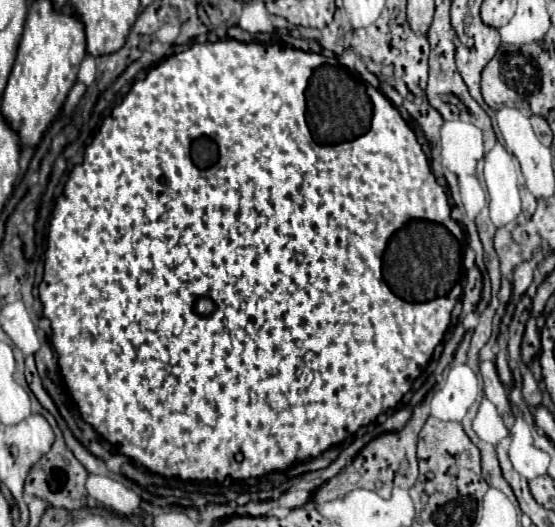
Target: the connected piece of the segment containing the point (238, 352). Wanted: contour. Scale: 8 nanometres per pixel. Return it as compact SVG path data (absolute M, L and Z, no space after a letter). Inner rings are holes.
M233 38L217 40L217 42L207 40L203 44L193 44L187 50L173 54L167 60L149 68L145 78L137 80L131 86L129 94L123 98L123 102L113 108L109 118L103 120L93 142L85 148L83 162L77 164L69 172L69 178L63 186L63 196L57 198L57 202L55 202L53 216L49 222L49 232L47 232L45 272L43 272L43 280L39 282L39 300L43 302L43 314L51 320L53 348L59 356L57 362L61 360L59 372L63 376L63 382L65 382L69 394L73 396L83 420L87 424L91 424L93 430L99 432L109 444L113 444L119 454L127 456L135 464L141 464L155 474L179 476L183 480L219 480L221 482L225 478L231 478L231 480L259 478L259 476L265 476L275 470L285 470L291 464L297 464L301 460L321 456L321 452L329 450L333 444L343 442L347 436L357 432L361 426L373 422L381 412L397 406L401 402L401 398L411 390L411 382L423 372L435 346L443 340L443 336L451 324L451 312L455 306L455 300L451 298L451 290L461 280L461 242L459 242L459 238L463 234L461 234L459 224L451 218L447 194L437 184L435 176L431 174L427 156L423 154L415 132L401 118L398 108L379 89L370 85L366 85L366 89L367 92L365 92L365 84L359 78L355 78L353 72L349 72L345 66L337 64L336 58L329 59L323 54L297 50L293 46L281 48L281 44L259 44L259 42L245 44L245 42L239 42ZM329 63L337 65L333 66L333 82L311 80L311 74L315 68ZM197 298L211 298L215 304L215 310L207 316L199 316L193 308Z

